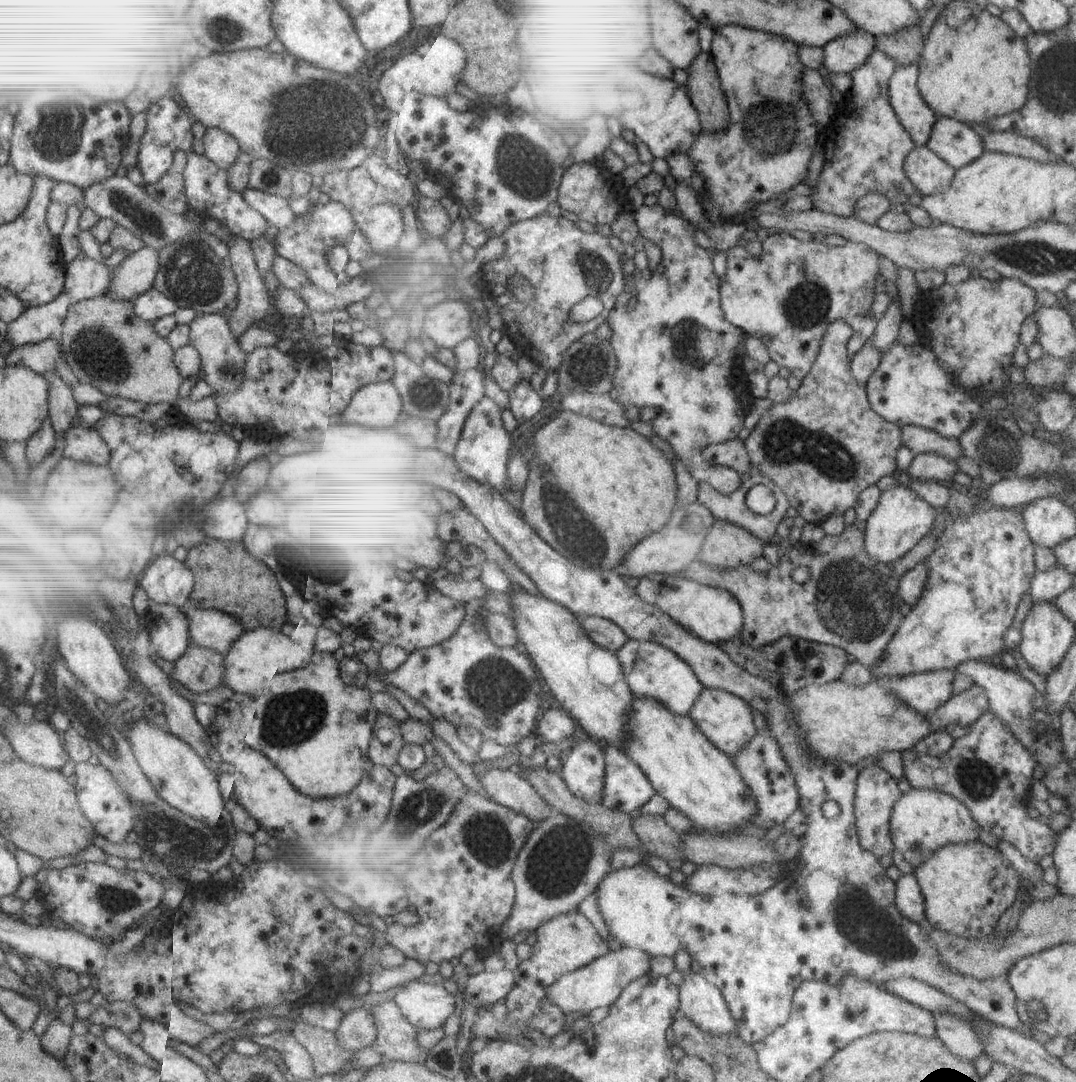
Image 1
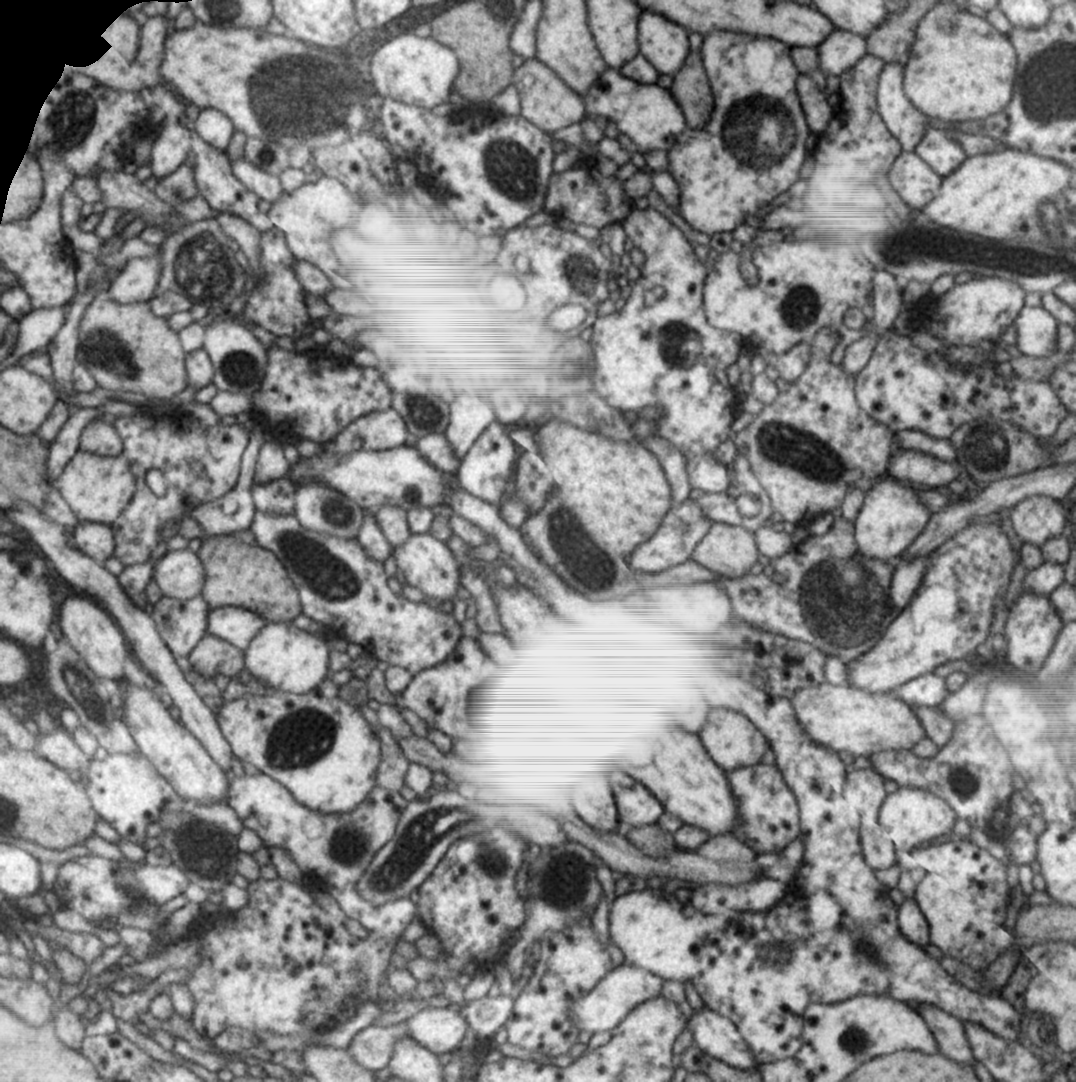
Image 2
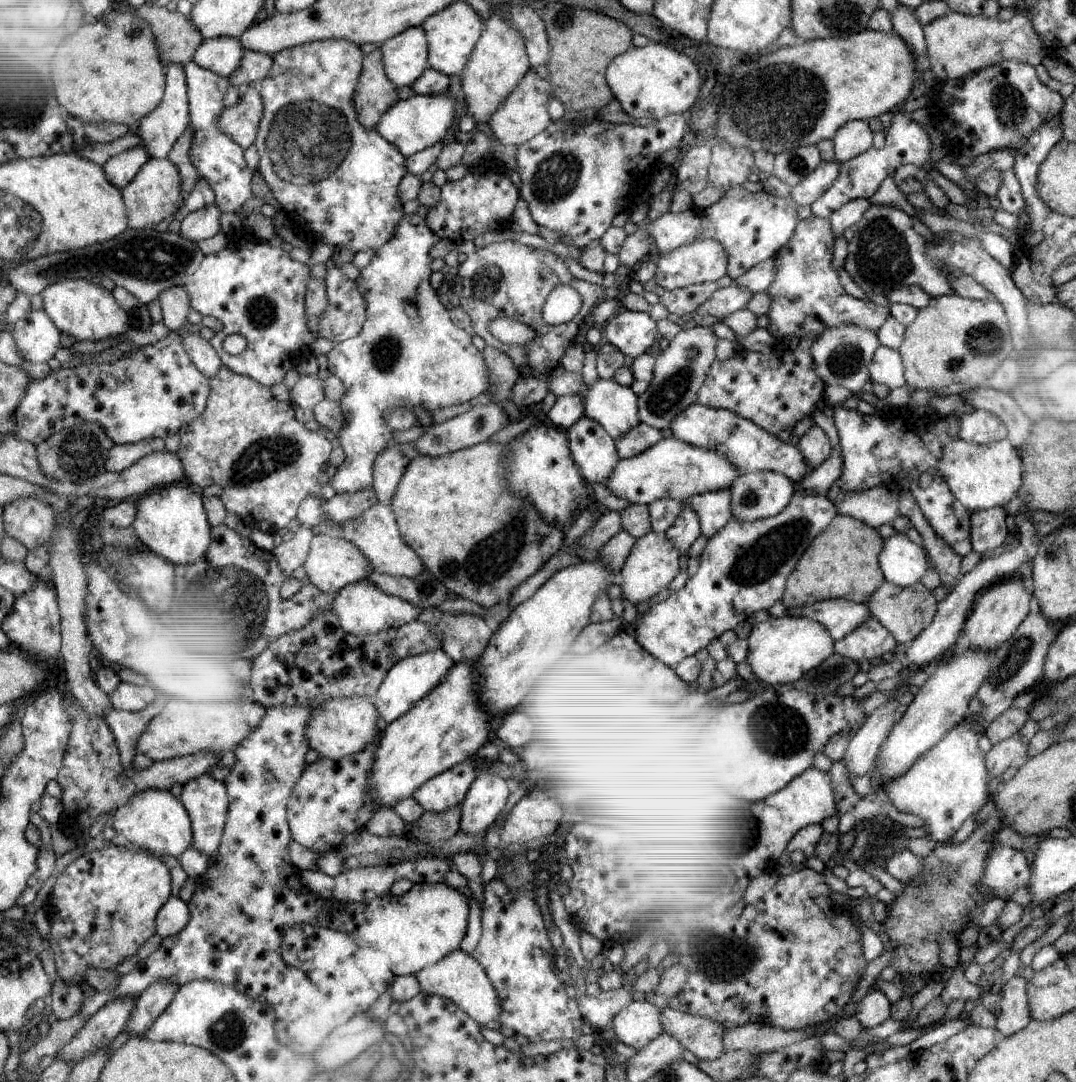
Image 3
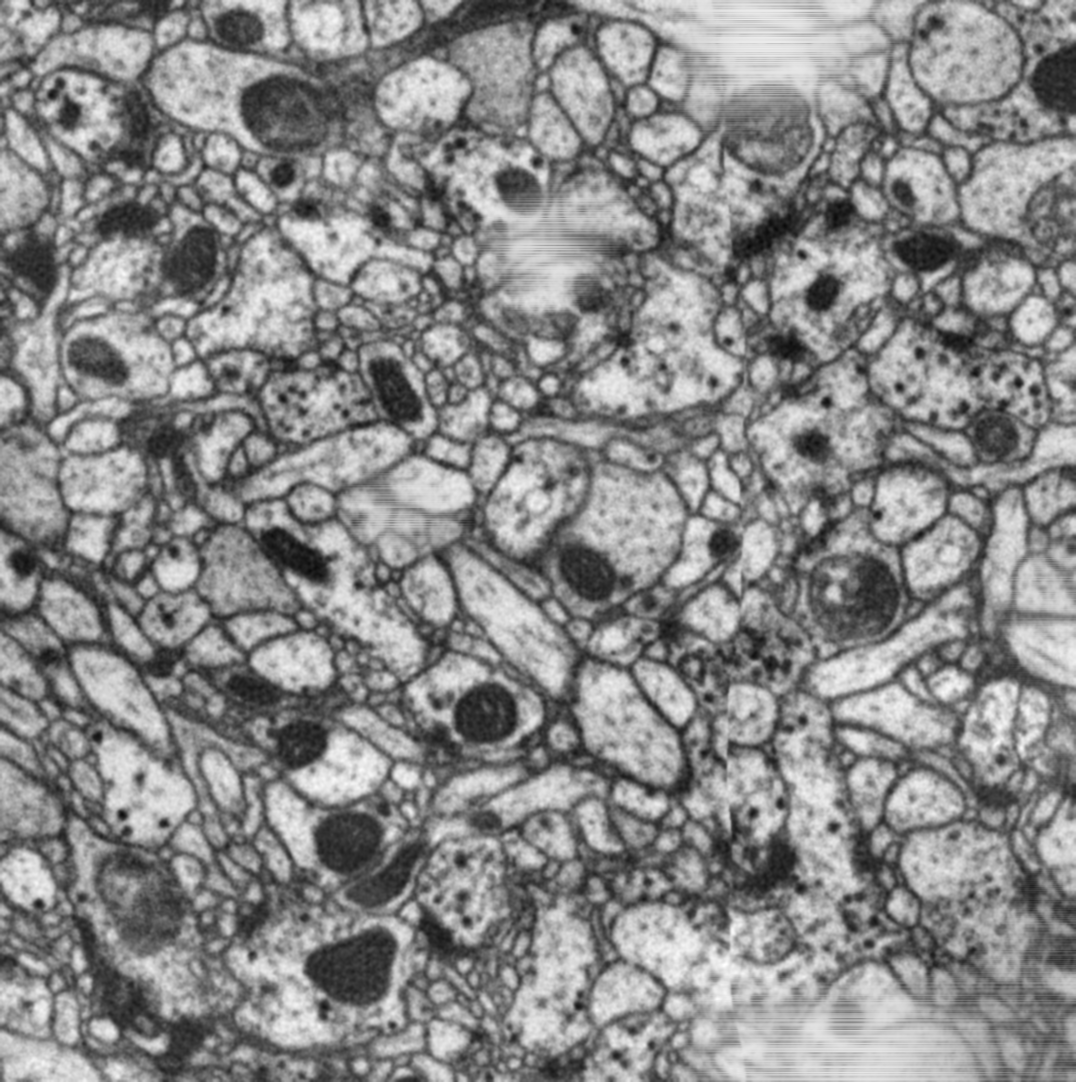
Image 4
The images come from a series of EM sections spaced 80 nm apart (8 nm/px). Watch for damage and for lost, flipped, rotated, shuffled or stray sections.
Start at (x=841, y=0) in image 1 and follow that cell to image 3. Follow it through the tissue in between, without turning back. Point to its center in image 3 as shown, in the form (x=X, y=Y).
(x=227, y=12)

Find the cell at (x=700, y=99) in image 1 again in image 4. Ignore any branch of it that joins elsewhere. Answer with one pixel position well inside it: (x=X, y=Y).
(x=704, y=103)

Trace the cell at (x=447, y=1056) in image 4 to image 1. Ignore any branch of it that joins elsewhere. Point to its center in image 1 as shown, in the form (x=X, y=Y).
(x=428, y=1006)

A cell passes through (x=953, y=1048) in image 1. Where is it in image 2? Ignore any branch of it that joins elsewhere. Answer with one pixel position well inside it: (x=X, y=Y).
(x=950, y=1034)

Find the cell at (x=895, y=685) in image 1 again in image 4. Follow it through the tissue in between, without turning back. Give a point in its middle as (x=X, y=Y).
(x=950, y=684)

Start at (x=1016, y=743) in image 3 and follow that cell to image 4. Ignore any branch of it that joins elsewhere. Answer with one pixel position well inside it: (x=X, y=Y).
(x=87, y=779)

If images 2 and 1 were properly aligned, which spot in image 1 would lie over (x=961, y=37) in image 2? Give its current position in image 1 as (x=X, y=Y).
(x=973, y=33)

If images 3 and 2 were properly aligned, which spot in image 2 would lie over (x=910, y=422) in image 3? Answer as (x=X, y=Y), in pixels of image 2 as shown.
(x=174, y=431)

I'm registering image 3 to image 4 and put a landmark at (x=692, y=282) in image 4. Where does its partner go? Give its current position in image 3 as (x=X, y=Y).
(x=383, y=269)

